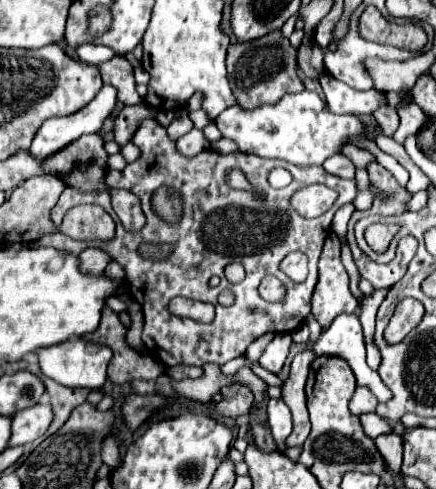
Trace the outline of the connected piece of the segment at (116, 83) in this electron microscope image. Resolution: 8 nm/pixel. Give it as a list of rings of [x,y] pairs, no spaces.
[[[115,55],[111,61],[101,63],[99,73],[103,83],[113,85],[117,89],[117,99],[123,105],[139,105],[139,93],[135,91],[133,67],[123,57]]]

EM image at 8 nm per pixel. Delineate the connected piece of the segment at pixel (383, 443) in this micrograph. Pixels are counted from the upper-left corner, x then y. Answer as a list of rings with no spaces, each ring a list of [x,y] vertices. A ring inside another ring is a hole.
[[[397,433],[391,435],[379,435],[375,439],[375,445],[379,453],[383,455],[383,461],[387,463],[387,469],[393,473],[399,473],[401,461],[403,461],[403,439]]]

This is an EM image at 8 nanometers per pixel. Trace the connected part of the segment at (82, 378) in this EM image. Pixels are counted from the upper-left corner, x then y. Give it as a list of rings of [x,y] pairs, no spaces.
[[[69,339],[59,345],[51,345],[47,349],[37,351],[39,357],[39,367],[41,373],[57,381],[59,385],[65,387],[83,387],[83,389],[101,389],[105,385],[105,371],[107,363],[111,359],[111,349],[107,345],[99,345],[93,341],[83,341],[83,339]]]

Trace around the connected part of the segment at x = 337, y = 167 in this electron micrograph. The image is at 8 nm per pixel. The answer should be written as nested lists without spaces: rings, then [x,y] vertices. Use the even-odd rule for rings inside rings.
[[[341,153],[331,155],[331,159],[327,159],[327,161],[323,163],[323,167],[325,167],[327,173],[337,175],[337,177],[343,177],[343,179],[353,179],[353,177],[355,177],[355,169],[357,169],[357,167],[353,165],[353,161],[351,161],[349,157],[341,155]]]

